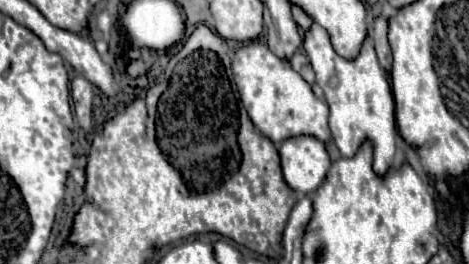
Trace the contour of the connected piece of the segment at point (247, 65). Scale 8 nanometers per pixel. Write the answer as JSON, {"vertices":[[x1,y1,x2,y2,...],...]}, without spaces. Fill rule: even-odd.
{"vertices":[[252,42,248,46,238,48,232,58,232,72,236,88,240,92,240,100,254,128,268,140,280,144,282,140,298,134,310,134,320,138,322,142,330,140,328,106,324,106,324,102,312,94,310,84,298,72,294,72,290,62,276,58,266,44],[324,112,326,112,326,124,324,124]]}

